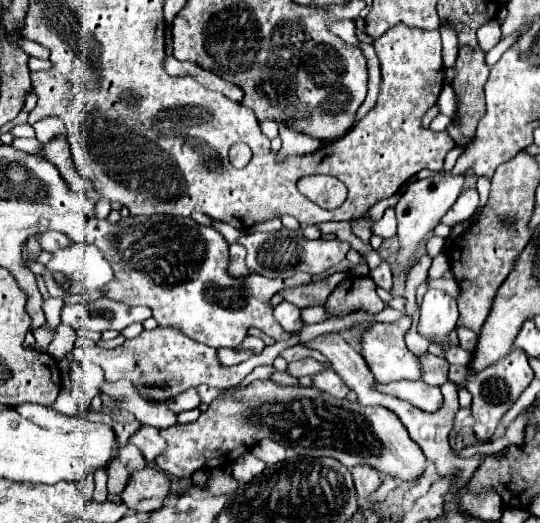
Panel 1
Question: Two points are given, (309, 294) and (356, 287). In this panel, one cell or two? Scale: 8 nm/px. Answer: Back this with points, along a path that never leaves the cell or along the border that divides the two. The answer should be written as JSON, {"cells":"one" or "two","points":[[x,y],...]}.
{"cells":"two","points":[[325,306],[327,299],[334,293],[334,290],[342,282],[346,281],[346,278],[349,276],[349,274]]}

